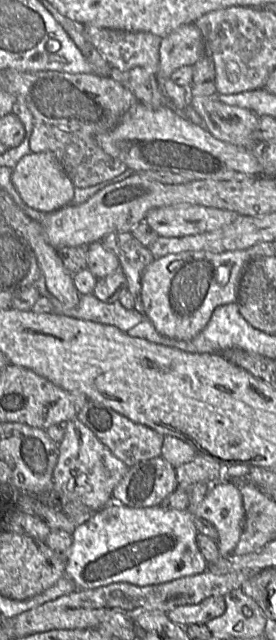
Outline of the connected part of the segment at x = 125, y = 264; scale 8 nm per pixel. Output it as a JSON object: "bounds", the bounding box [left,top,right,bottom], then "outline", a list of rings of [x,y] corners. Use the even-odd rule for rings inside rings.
{"bounds":[101,232,155,315],"outline":[[[131,232],[111,233],[101,240],[103,246],[118,258],[120,268],[127,280],[127,290],[135,302],[134,310],[144,315],[142,303],[142,276],[144,270],[155,258]]]}

